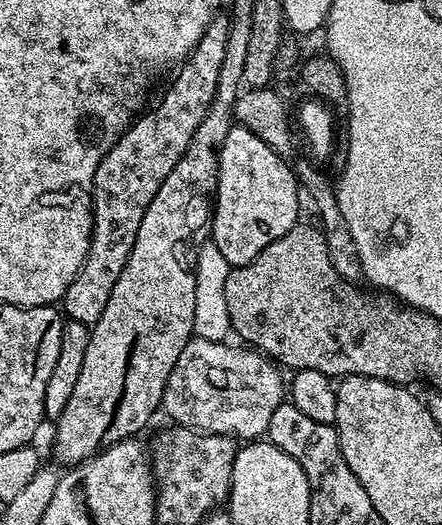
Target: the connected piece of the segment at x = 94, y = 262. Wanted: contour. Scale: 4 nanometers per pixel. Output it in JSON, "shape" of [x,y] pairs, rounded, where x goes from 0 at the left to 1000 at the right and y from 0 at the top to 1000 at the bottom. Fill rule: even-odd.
{"shape":[[[514,32],[482,34],[457,76],[437,91],[434,105],[396,135],[398,150],[382,160],[380,173],[373,175],[371,189],[355,198],[353,210],[337,208],[319,215],[262,269],[258,282],[249,282],[249,290],[240,290],[240,297],[222,312],[208,345],[208,463],[176,526],[163,535],[140,570],[143,596],[161,611],[206,623],[208,615],[222,610],[222,602],[231,602],[249,571],[249,556],[258,541],[267,541],[267,526],[276,526],[276,510],[285,510],[285,495],[312,450],[312,427],[321,427],[321,411],[330,411],[330,396],[339,396],[339,381],[348,381],[348,366],[367,358],[367,343],[385,335],[394,312],[403,312],[421,282],[430,282],[430,267],[439,267],[439,251],[448,251],[448,236],[457,236],[457,221],[466,221],[484,190],[484,179],[493,175],[493,145],[502,131],[502,114],[511,109],[518,48]]]}

